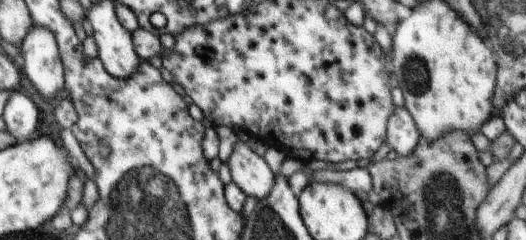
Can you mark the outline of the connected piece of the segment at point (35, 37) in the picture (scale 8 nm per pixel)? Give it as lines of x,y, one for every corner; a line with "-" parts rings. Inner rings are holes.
33,25
21,52
23,73
44,98
57,102
56,92
64,88
65,76
55,34
49,28

